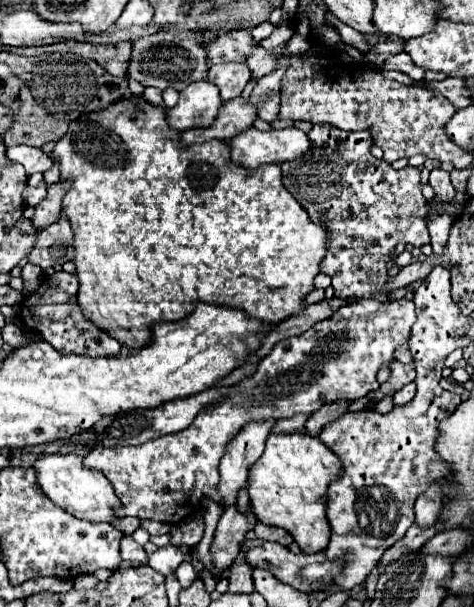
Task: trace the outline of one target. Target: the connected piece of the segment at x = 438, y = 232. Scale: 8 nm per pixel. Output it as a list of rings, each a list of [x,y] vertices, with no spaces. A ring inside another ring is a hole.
[[[431,214],[427,220],[427,228],[429,228],[429,236],[431,236],[431,246],[433,246],[433,254],[441,254],[447,238],[449,238],[449,230],[453,224],[453,216],[445,214],[445,216],[437,216]]]

